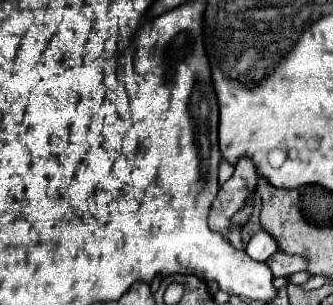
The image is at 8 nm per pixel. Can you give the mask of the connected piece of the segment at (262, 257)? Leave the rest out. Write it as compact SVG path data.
M258 231L256 235L252 235L252 239L246 245L246 253L254 259L254 261L266 261L270 255L274 255L278 251L276 239L272 235L268 235L266 231Z

